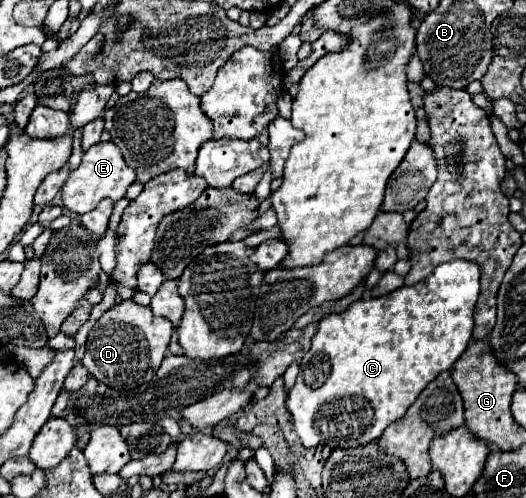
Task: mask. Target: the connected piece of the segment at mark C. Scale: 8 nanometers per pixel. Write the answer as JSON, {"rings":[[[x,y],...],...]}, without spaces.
{"rings":[[[454,259],[448,263],[440,263],[426,279],[422,279],[416,285],[404,285],[384,297],[364,297],[354,301],[346,311],[342,313],[330,313],[324,315],[320,321],[320,327],[316,331],[316,335],[312,337],[312,345],[308,349],[308,353],[304,355],[304,359],[300,361],[300,373],[296,379],[296,385],[290,389],[288,397],[286,397],[286,407],[292,413],[292,423],[294,423],[294,431],[298,433],[300,441],[304,447],[316,447],[316,445],[328,445],[330,449],[352,449],[352,447],[362,447],[368,443],[378,441],[378,437],[382,435],[382,431],[396,419],[400,419],[404,415],[404,411],[408,409],[408,405],[414,403],[414,399],[420,395],[420,391],[434,381],[442,371],[452,369],[452,365],[458,361],[458,357],[466,351],[468,341],[472,337],[472,315],[474,315],[474,305],[480,293],[480,269],[476,267],[476,263],[464,261],[464,259]]]}

